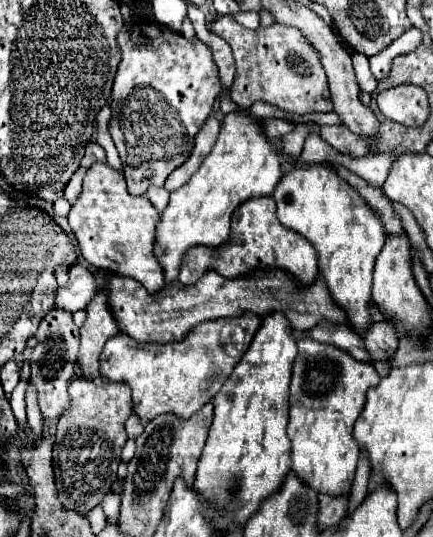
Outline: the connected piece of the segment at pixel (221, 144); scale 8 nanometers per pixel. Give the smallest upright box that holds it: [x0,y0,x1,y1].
[155,107,281,283]

